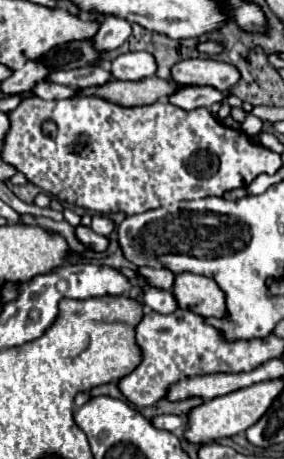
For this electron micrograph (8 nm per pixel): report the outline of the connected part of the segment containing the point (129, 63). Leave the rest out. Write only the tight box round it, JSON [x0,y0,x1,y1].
[111,51,155,81]

